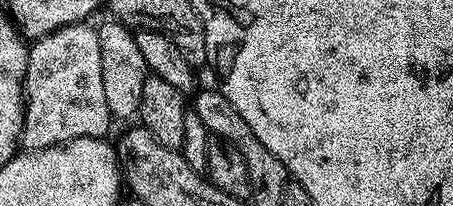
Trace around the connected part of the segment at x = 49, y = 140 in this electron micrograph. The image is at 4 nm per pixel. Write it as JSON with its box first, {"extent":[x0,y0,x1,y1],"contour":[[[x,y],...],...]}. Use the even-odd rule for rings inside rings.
{"extent":[20,22,111,152],"contour":[[[82,22],[63,26],[43,38],[32,41],[25,75],[25,125],[21,128],[20,147],[26,152],[38,152],[69,144],[72,140],[106,135],[111,117],[107,97],[103,94],[103,58],[99,54],[97,28]]]}

